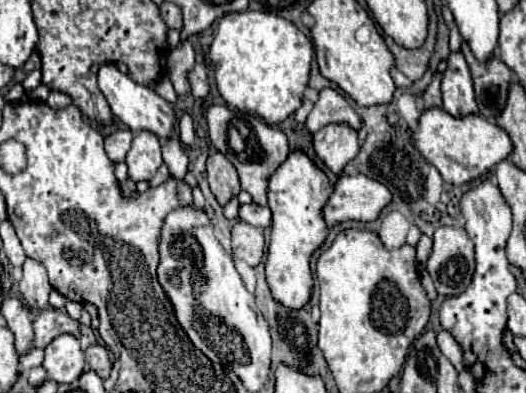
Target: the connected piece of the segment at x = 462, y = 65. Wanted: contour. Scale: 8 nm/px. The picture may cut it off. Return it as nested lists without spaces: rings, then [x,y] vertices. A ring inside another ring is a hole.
[[[450,52],[448,68],[442,74],[442,98],[444,110],[454,116],[476,114],[478,104],[474,98],[474,82],[470,78],[470,66],[462,52]]]

